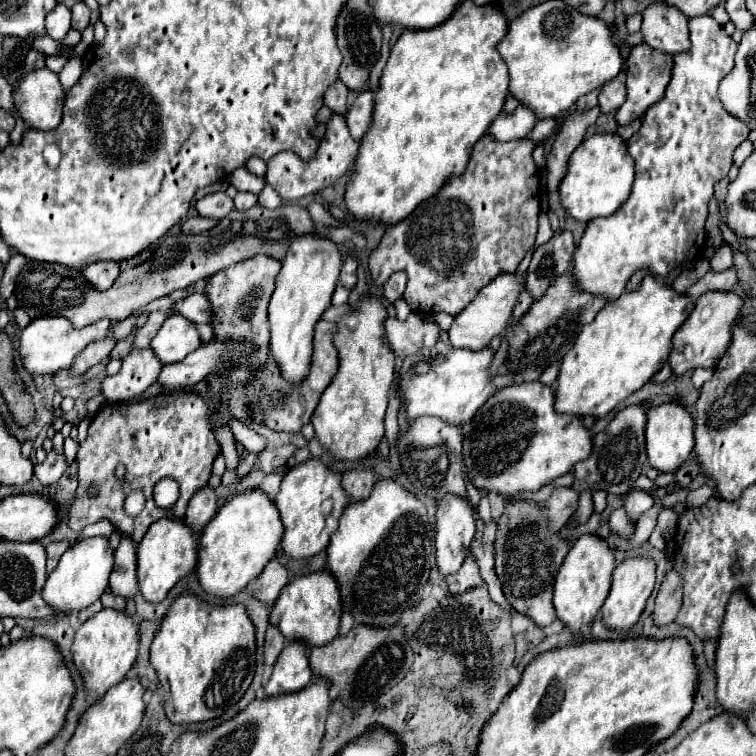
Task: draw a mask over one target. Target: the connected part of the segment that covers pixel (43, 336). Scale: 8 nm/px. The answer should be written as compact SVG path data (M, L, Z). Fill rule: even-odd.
M40 317L34 319L20 335L20 359L24 369L30 375L54 375L62 369L68 369L72 365L72 359L88 341L94 341L96 337L104 337L104 333L110 327L110 319L100 319L88 327L72 329L70 321L64 321L64 317Z

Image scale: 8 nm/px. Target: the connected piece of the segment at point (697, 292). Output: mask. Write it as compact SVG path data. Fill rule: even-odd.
M728 269L724 273L708 271L696 285L688 287L684 291L684 295L698 299L702 293L708 293L708 291L732 291L734 285L736 285L736 271L734 269Z

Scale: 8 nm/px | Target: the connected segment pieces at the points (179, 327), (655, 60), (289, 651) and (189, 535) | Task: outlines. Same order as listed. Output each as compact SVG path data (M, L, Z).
M170 315L158 329L156 337L152 339L150 349L166 365L182 361L188 353L196 351L200 345L202 341L194 323L180 315Z
M638 45L632 49L630 57L628 57L628 97L624 101L622 107L618 107L616 111L616 121L618 125L628 125L634 119L640 119L646 109L650 105L654 105L656 101L660 101L660 97L664 97L664 91L670 83L670 75L672 75L672 57L670 53L652 49L650 45Z
M288 643L276 661L274 673L264 691L266 697L276 697L300 691L306 685L310 685L310 681L312 681L312 669L308 665L306 645Z
M160 519L150 525L144 539L136 547L136 575L138 575L138 587L146 601L160 603L166 599L168 591L196 567L196 535L188 529L184 521L172 521L172 519Z

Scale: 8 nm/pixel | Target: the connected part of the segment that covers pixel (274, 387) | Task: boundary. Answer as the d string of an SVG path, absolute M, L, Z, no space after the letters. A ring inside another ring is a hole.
M320 321L316 325L312 369L310 369L310 375L304 379L304 383L288 385L288 381L284 381L280 377L278 365L274 361L266 363L264 369L260 369L256 373L256 377L246 385L248 399L252 403L252 411L254 411L256 421L264 421L274 431L300 431L302 425L310 423L310 417L320 401L320 395L324 393L324 389L330 385L332 377L338 371L338 353L336 353L334 341L332 341L336 331L338 331L338 325L330 323L330 321Z

